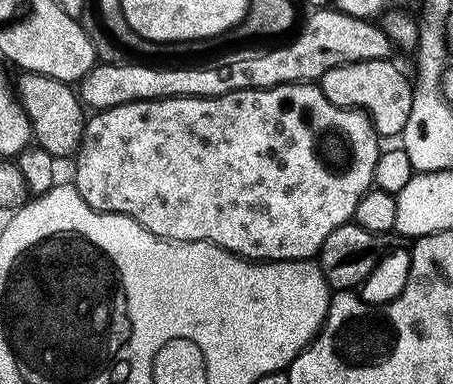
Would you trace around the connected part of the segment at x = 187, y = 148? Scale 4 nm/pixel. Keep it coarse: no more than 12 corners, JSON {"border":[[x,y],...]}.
{"border":[[316,83],[87,118],[76,189],[306,261],[382,138]]}

